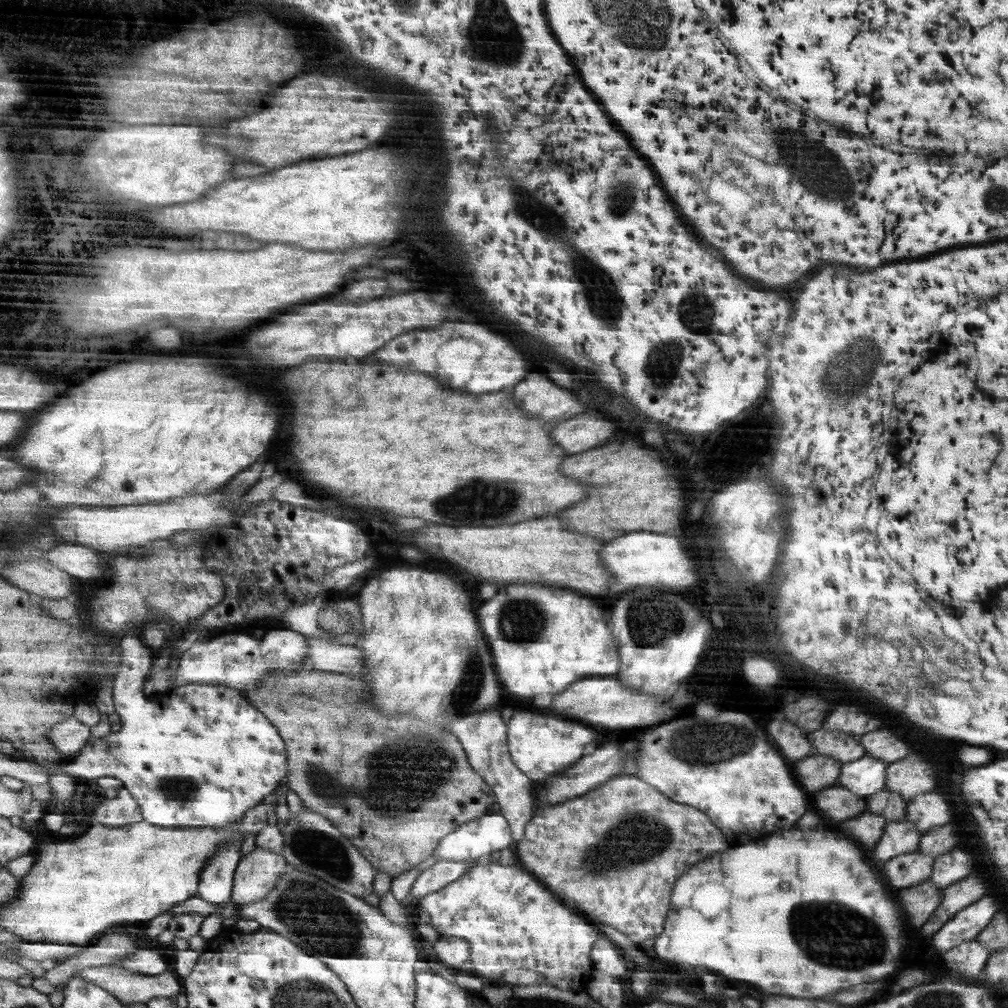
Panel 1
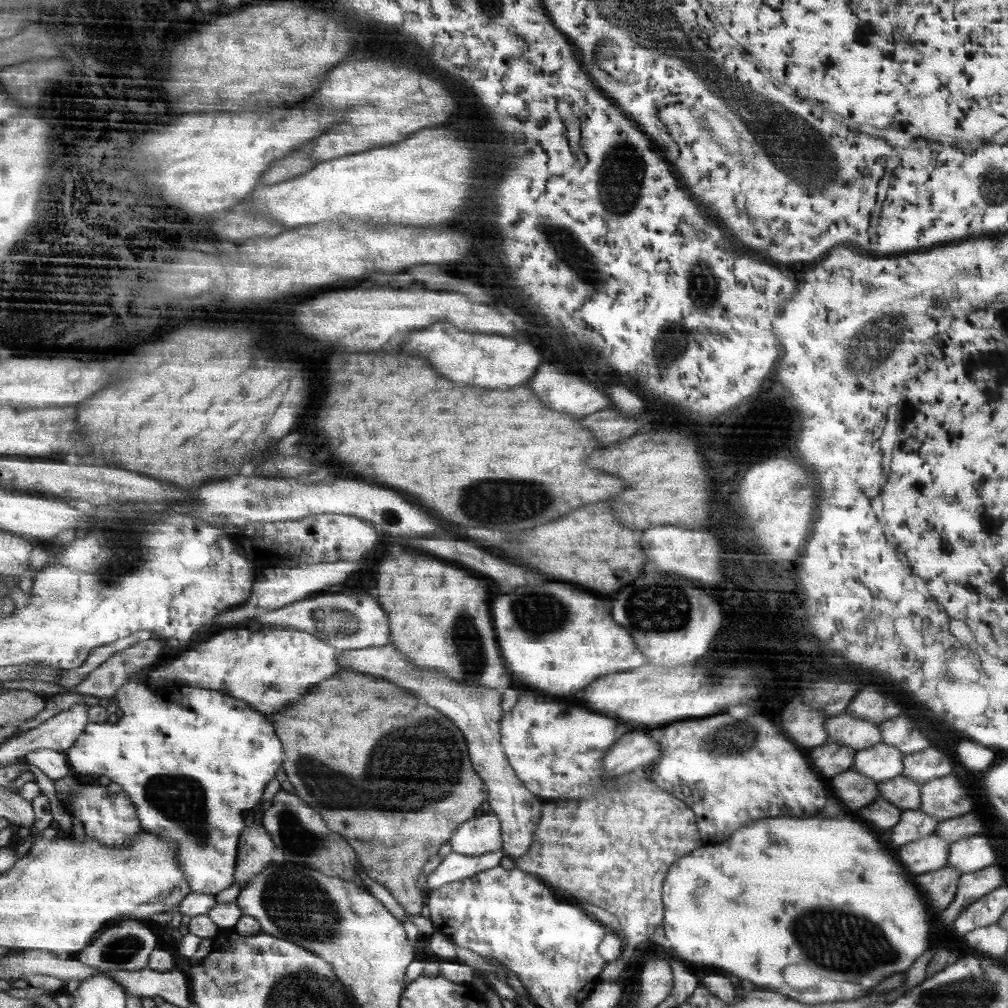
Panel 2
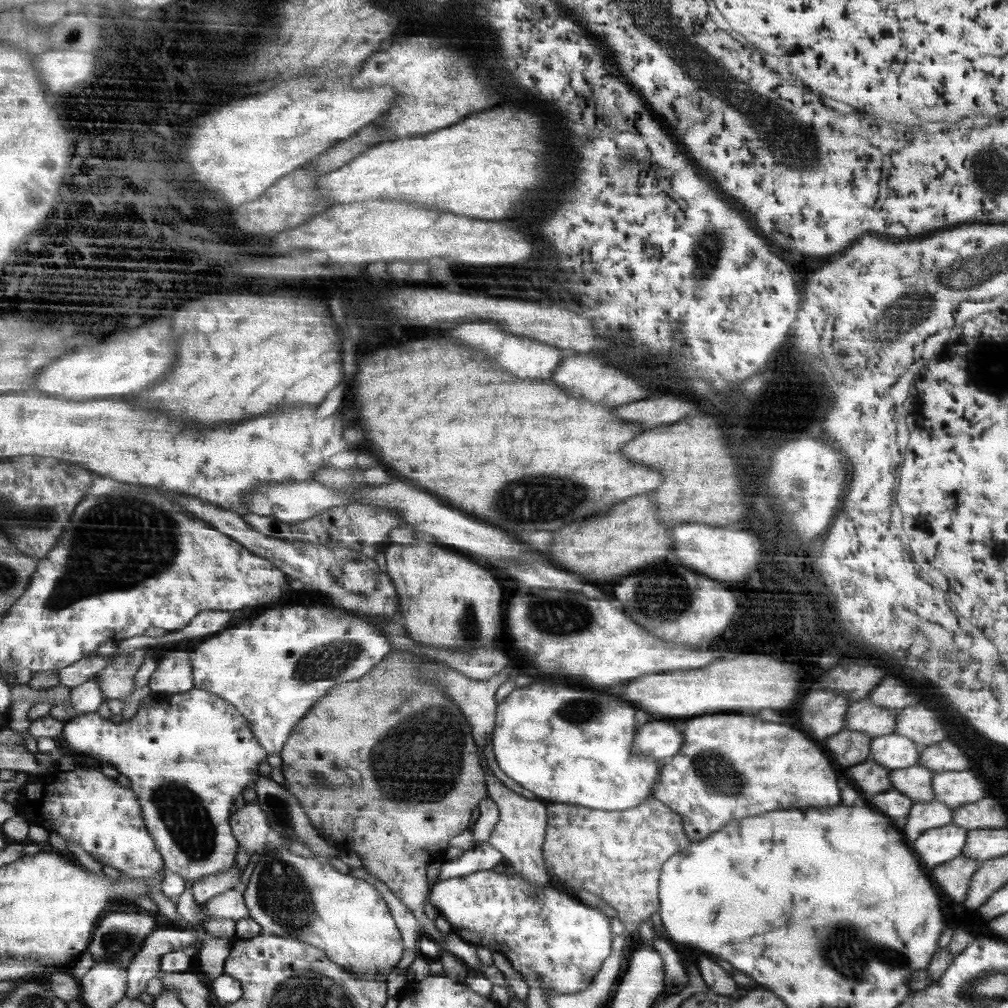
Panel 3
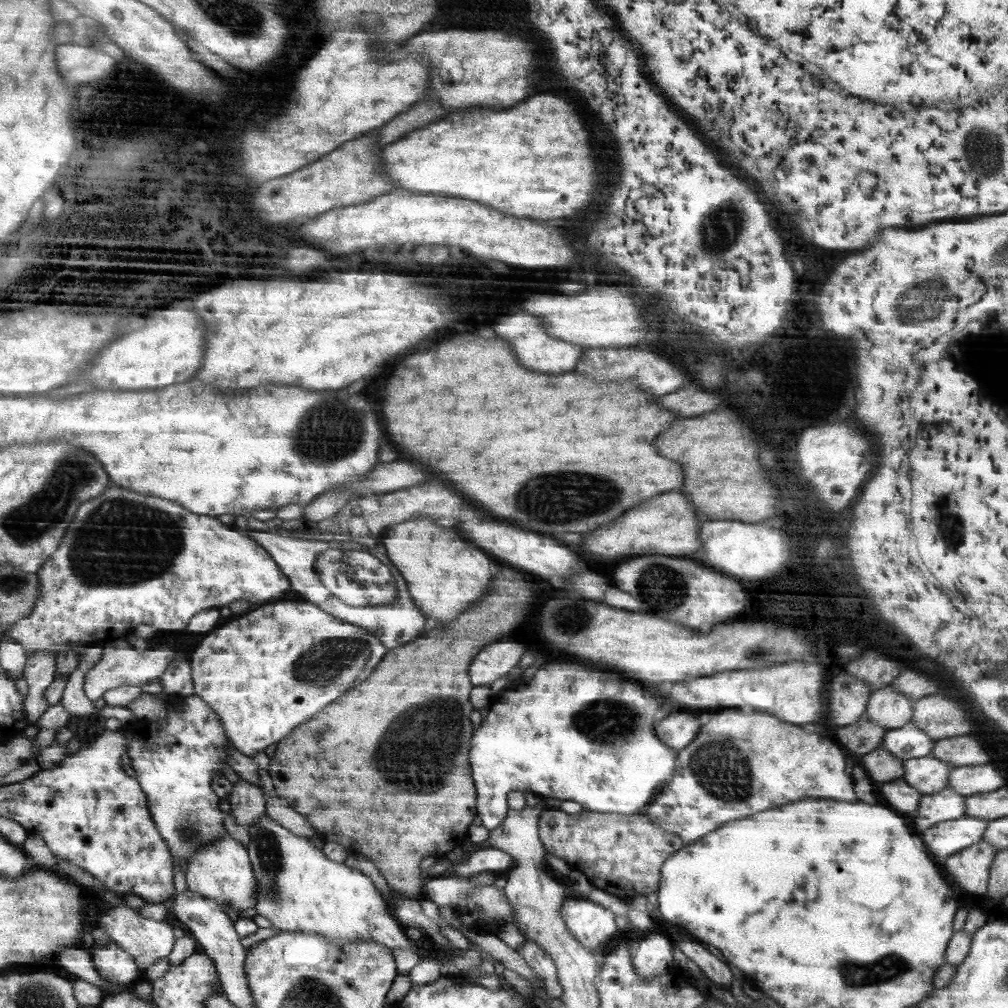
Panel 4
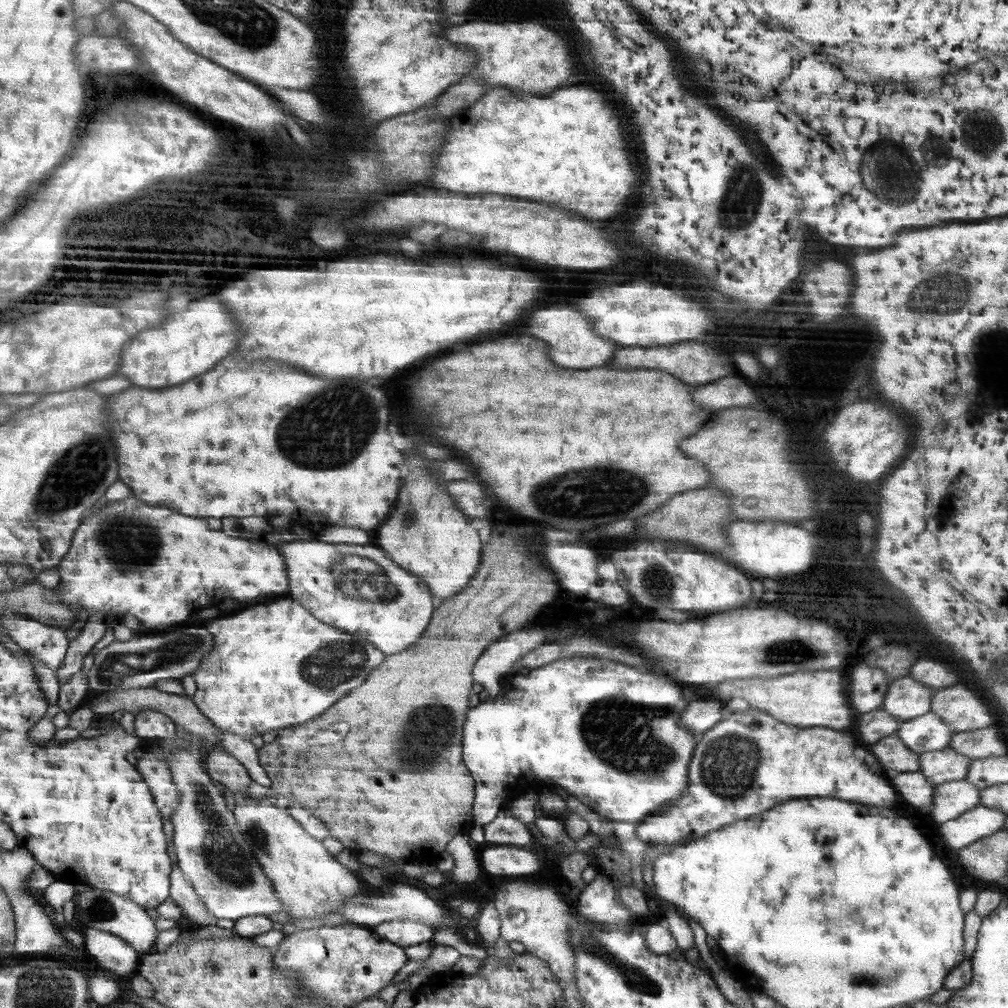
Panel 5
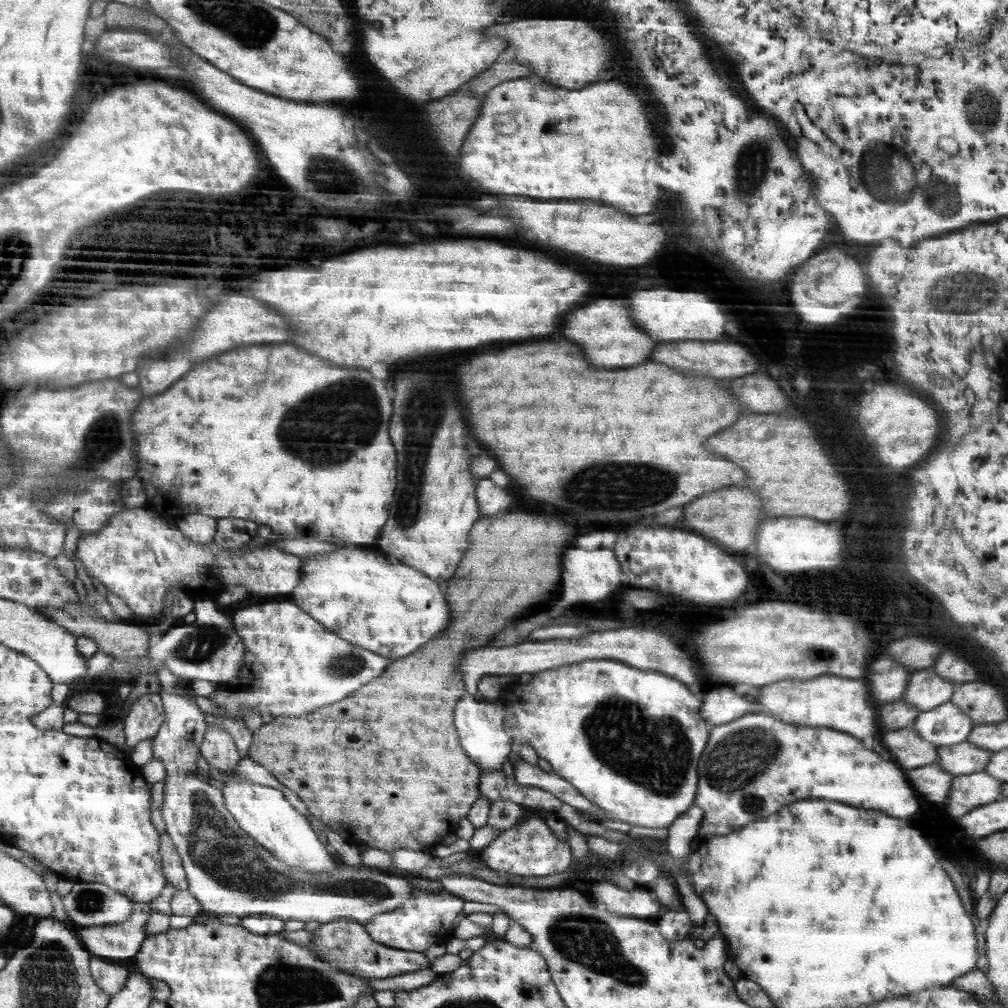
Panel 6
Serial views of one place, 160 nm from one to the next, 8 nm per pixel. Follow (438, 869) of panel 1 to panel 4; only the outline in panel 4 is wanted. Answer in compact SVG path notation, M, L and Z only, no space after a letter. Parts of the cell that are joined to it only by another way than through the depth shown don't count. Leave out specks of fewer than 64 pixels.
M489 847L471 853L468 859L459 863L450 873L458 877L471 877L483 872L508 872L514 865L513 857L503 850Z

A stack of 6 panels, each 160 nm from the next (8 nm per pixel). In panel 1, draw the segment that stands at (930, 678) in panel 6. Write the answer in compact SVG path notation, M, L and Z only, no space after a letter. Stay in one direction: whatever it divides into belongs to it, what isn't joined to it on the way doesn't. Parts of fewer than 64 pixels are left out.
M819 728L810 732L806 739L807 743L812 746L813 753L824 754L840 762L841 765L857 760L864 755L863 748L858 745L858 741L838 730Z

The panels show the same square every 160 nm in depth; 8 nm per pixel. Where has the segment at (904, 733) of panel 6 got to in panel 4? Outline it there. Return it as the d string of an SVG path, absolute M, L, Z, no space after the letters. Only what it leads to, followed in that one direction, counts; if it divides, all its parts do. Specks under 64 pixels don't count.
M882 746L860 756L858 761L865 769L876 791L884 782L895 780L903 774L902 761L887 753Z

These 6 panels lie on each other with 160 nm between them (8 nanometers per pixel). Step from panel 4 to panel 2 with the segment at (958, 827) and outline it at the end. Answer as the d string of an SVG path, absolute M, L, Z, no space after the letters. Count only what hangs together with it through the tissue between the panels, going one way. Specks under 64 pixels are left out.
M932 833L923 840L911 841L896 849L898 861L911 876L934 872L945 866L948 844Z

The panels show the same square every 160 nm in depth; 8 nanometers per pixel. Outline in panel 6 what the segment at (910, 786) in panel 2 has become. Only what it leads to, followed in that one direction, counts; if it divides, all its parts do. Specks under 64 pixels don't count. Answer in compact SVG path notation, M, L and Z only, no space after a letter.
M964 741L959 745L937 747L936 763L941 771L955 777L982 771L990 754Z

